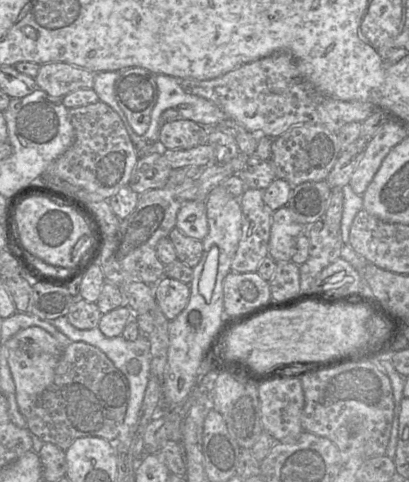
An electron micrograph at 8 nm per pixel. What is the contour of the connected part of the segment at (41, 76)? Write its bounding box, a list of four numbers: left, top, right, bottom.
[34,63,94,98]

